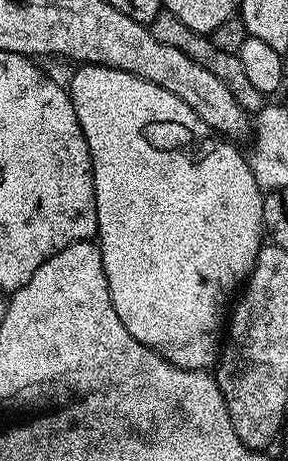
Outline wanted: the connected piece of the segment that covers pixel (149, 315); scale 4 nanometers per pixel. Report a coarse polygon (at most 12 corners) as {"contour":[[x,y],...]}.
{"contour":[[132,72],[68,81],[106,287],[189,370],[264,245],[245,153]]}

